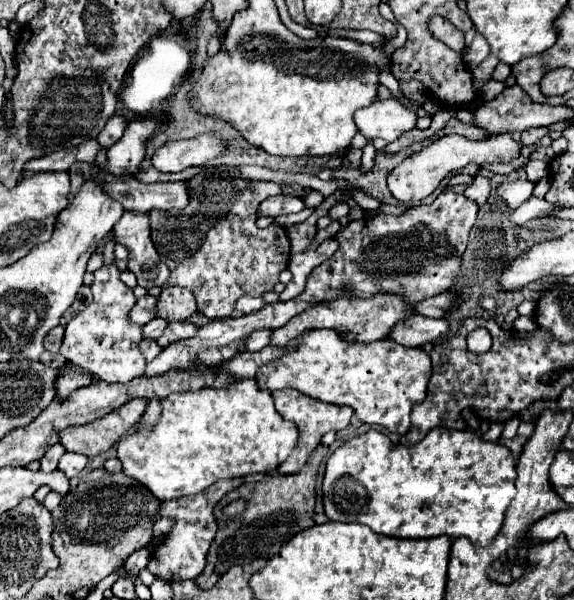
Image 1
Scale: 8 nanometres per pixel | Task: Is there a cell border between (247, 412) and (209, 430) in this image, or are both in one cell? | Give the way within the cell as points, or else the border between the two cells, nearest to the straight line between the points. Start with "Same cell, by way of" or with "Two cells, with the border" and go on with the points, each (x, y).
Same cell, by way of (229, 410)

